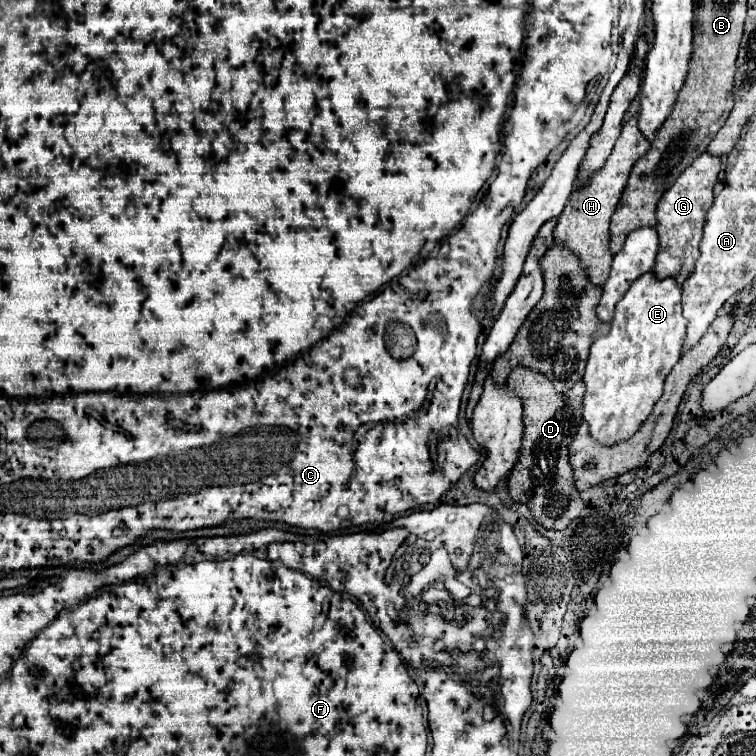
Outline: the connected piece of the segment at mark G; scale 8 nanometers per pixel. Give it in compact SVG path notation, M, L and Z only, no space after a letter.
M704 152L676 178L676 182L660 198L658 212L656 212L656 218L658 218L656 230L660 238L660 250L654 264L654 272L658 278L672 276L682 284L688 278L688 272L692 272L692 264L696 262L696 256L698 256L704 218L714 200L712 188L718 180L718 172L720 172L720 158Z

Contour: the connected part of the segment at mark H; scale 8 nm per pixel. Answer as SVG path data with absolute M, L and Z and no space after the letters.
M634 114L630 120L624 122L622 134L616 140L616 146L604 166L590 174L590 180L576 188L570 196L570 202L562 210L558 224L554 228L554 240L566 242L582 260L584 268L588 270L588 276L594 284L602 286L610 274L612 264L612 252L610 252L610 218L620 202L620 196L624 192L624 186L628 182L630 170L636 164L638 158L642 158L650 148L650 142L638 128L638 114Z

